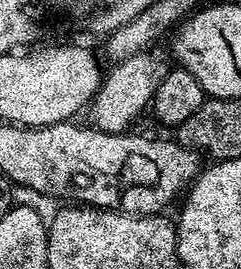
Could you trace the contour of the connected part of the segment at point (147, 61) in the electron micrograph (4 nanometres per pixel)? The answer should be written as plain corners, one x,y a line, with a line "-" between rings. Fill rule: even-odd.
147,50
132,54
132,58
124,58
113,65
114,68
105,73
102,84
98,87
92,101
94,108
93,127
102,132
126,132
129,124
141,114
142,111
151,107
156,90
160,82
170,72
172,64
162,52

